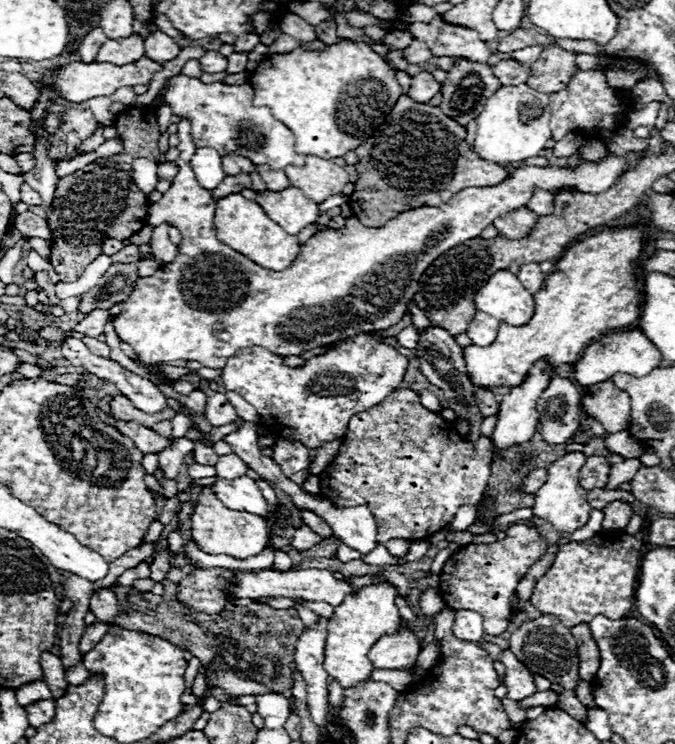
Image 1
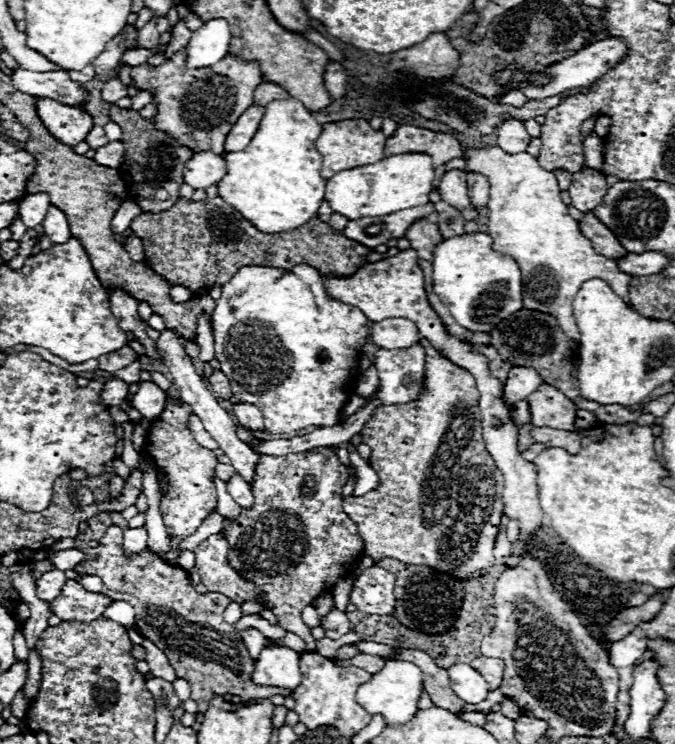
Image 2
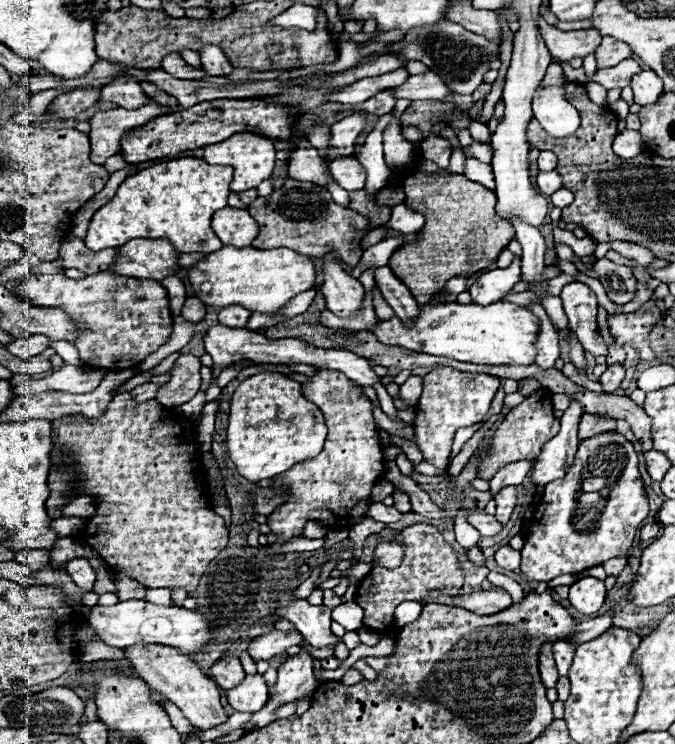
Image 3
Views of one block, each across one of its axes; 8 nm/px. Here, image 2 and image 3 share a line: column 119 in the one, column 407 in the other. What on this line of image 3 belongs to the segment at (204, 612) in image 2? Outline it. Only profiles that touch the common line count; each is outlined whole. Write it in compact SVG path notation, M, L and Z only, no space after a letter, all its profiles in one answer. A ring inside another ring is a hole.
M416 522L414 526L404 528L396 540L404 546L404 558L402 564L394 570L374 566L372 572L358 584L356 592L356 604L364 608L364 624L368 628L374 628L378 632L390 630L394 626L394 610L404 600L420 600L430 590L446 590L452 594L458 594L464 584L464 570L460 566L458 554L454 548L444 540L442 532L434 528L432 524Z

